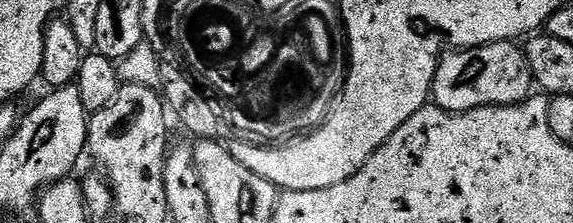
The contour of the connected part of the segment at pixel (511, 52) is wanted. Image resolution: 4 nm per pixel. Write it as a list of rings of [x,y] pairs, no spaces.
[[[518,42],[486,43],[480,47],[451,49],[440,58],[433,77],[431,99],[446,111],[472,111],[478,107],[504,107],[524,103],[533,94],[531,66]]]

